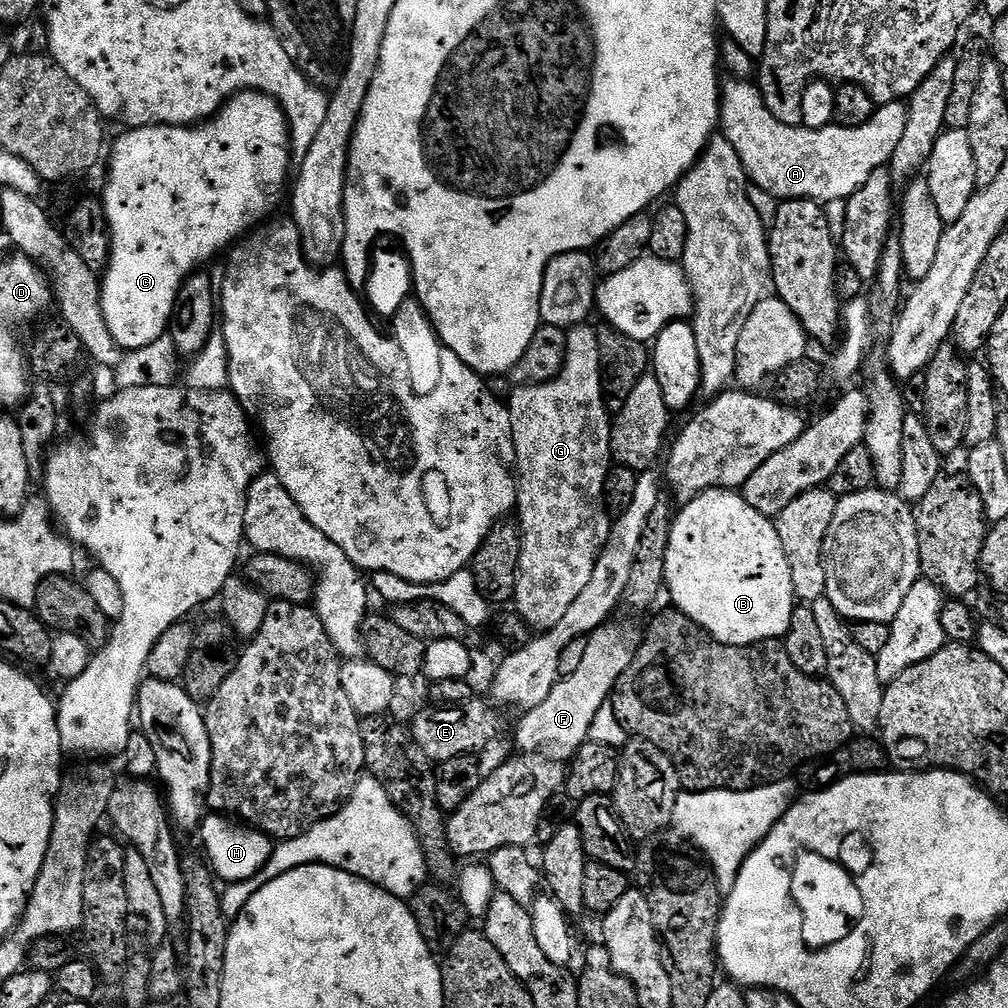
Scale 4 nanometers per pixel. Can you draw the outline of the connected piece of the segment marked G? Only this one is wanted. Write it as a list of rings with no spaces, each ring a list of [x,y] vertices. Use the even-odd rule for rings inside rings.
[[[585,322],[567,329],[566,358],[555,378],[545,384],[513,387],[512,395],[506,401],[512,423],[510,444],[516,447],[516,508],[520,512],[520,562],[516,573],[514,608],[528,623],[529,629],[540,634],[558,626],[574,598],[582,594],[586,582],[590,582],[590,574],[594,574],[594,562],[612,529],[610,513],[604,507],[604,483],[614,466],[612,420],[604,405],[606,389],[600,363],[600,343],[596,328],[590,325]]]

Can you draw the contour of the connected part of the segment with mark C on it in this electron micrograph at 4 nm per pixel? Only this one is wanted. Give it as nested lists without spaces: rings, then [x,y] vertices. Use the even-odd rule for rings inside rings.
[[[239,92],[237,96],[231,96],[211,120],[195,126],[149,124],[147,126],[132,126],[124,131],[128,132],[122,133],[117,138],[113,148],[111,145],[112,169],[108,172],[108,181],[104,184],[104,196],[102,195],[104,217],[108,219],[108,235],[112,238],[112,252],[108,255],[108,267],[102,273],[100,305],[102,306],[102,314],[106,318],[106,326],[110,326],[110,334],[116,345],[121,350],[131,350],[150,346],[159,336],[169,331],[172,311],[176,305],[176,295],[180,293],[185,280],[193,272],[201,266],[215,261],[221,255],[219,254],[220,251],[223,253],[229,246],[235,245],[241,237],[265,223],[273,215],[273,213],[271,214],[272,207],[279,202],[283,192],[285,195],[286,189],[289,187],[290,170],[288,174],[288,167],[291,164],[293,167],[294,153],[290,147],[288,119],[280,101],[275,100],[273,96],[267,96],[265,92]]]

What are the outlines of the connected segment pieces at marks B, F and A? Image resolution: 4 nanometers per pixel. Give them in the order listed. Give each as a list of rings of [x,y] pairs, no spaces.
[[[709,488],[706,494],[691,497],[685,504],[684,512],[677,511],[674,516],[664,571],[666,596],[676,603],[675,611],[686,614],[718,642],[730,646],[780,640],[788,632],[798,601],[794,582],[790,582],[790,562],[786,562],[775,523],[748,505],[742,495],[726,494],[722,488]]]
[[[611,620],[587,637],[585,655],[574,674],[558,680],[545,702],[527,709],[516,728],[516,744],[521,753],[547,756],[557,762],[569,761],[587,743],[594,717],[609,701],[613,686],[633,660],[639,647],[638,632],[632,624]]]
[[[725,79],[720,89],[720,122],[719,131],[734,146],[738,158],[742,158],[744,173],[755,187],[766,190],[775,196],[777,201],[814,200],[827,202],[830,200],[847,200],[855,194],[874,174],[874,170],[885,167],[891,160],[894,150],[898,150],[898,142],[902,139],[902,130],[906,130],[908,117],[907,103],[881,104],[876,113],[857,128],[843,128],[838,123],[831,123],[827,128],[795,128],[786,126],[770,114],[766,102],[762,98],[759,87],[747,80]]]

